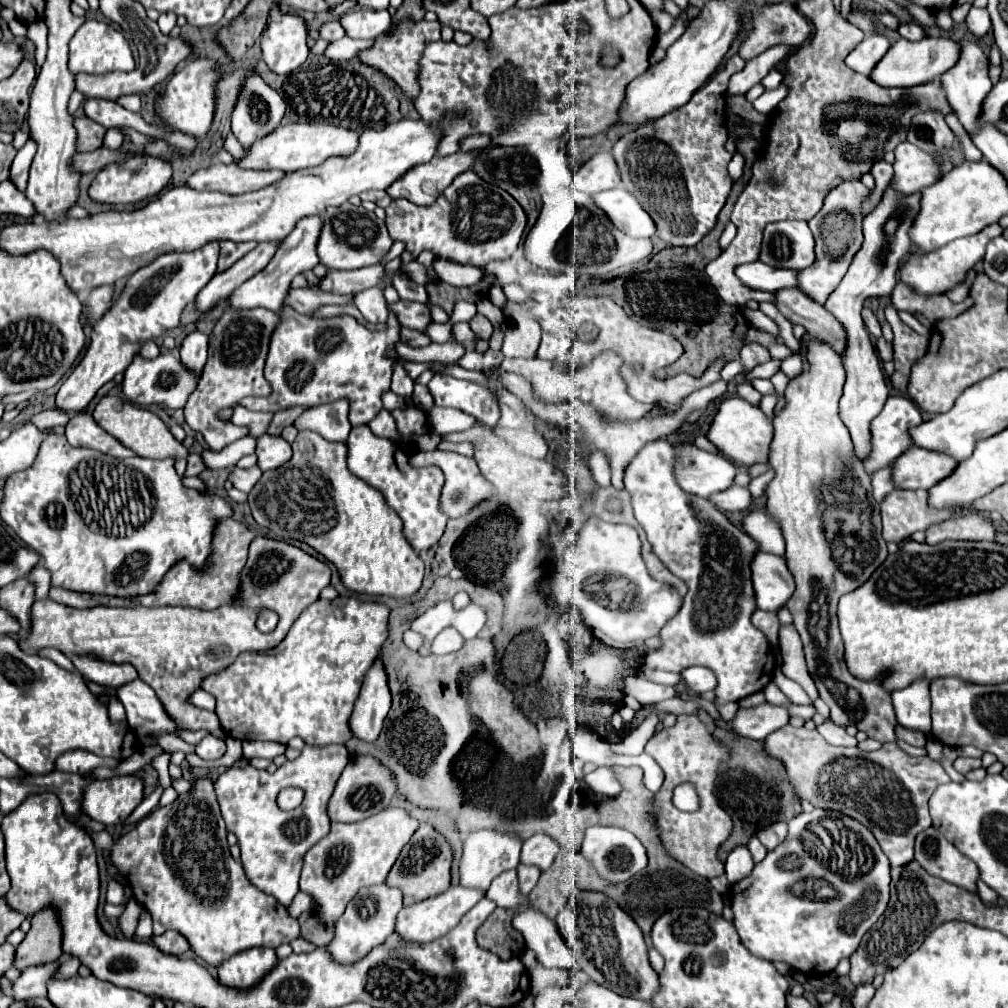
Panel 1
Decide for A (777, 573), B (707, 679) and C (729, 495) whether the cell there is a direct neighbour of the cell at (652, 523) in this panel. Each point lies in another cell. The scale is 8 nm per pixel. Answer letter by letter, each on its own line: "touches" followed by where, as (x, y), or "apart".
A: touches (751, 580)
B: touches (706, 668)
C: touches (715, 506)

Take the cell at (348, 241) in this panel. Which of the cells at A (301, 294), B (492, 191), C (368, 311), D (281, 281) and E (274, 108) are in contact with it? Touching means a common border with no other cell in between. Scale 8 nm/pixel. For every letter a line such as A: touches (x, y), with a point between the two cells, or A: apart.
A: apart
B: touches (387, 231)
C: apart
D: touches (317, 238)
E: apart

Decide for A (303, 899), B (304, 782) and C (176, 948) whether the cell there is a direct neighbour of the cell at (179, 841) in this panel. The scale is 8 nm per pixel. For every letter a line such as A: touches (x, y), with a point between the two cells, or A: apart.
A: touches (290, 914)
B: touches (260, 889)
C: touches (178, 932)

